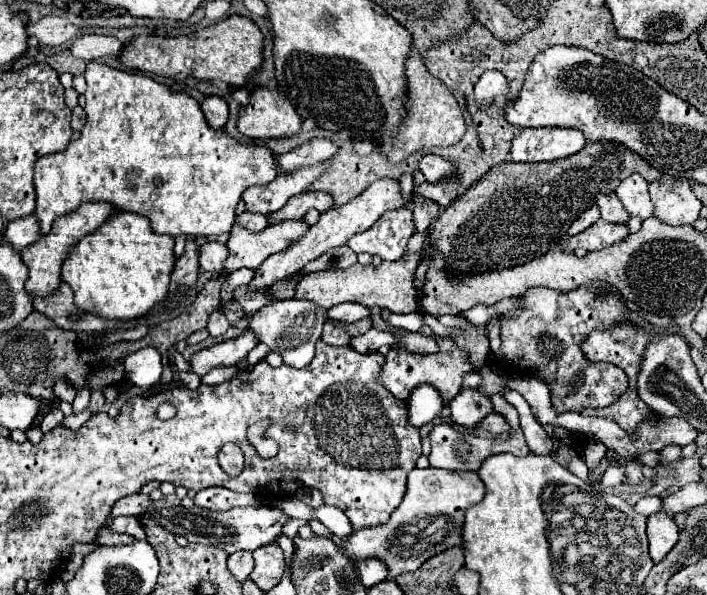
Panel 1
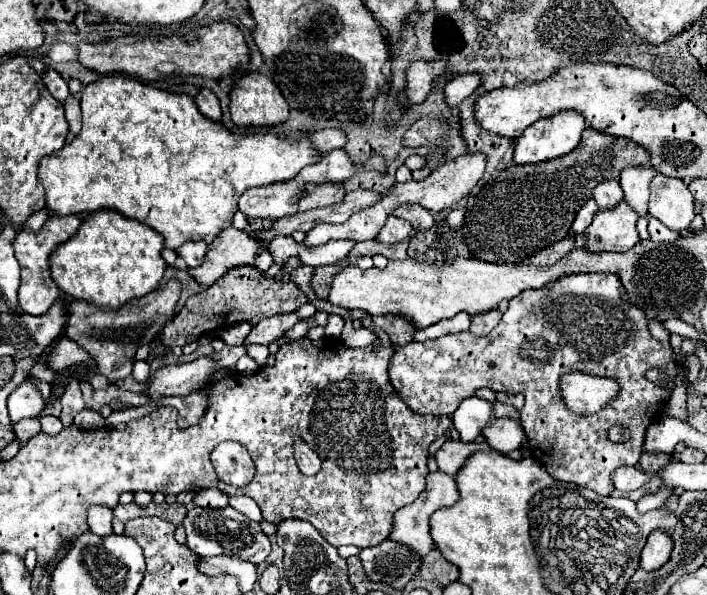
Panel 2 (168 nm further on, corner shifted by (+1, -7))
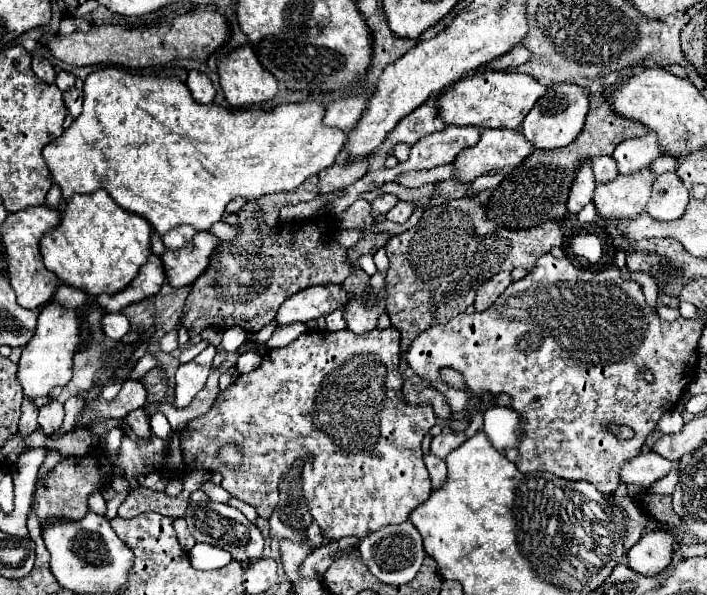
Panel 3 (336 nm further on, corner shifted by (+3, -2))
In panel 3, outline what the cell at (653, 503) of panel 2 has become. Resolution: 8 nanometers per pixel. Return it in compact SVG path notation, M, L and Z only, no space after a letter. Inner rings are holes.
M680 469L678 471L670 471L670 475L666 475L666 477L662 477L658 483L654 483L650 489L654 491L654 493L658 493L658 495L670 495L670 493L674 493L674 487L676 487L676 483L678 483L678 473L680 473Z

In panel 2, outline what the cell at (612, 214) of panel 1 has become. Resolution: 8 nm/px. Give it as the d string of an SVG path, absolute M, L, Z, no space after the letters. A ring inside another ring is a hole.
M610 180L604 184L598 184L594 188L594 200L598 204L598 208L616 208L616 204L620 204L622 200L622 188L618 184L618 180Z

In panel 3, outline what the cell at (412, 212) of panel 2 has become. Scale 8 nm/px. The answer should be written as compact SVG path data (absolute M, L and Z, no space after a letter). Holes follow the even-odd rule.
M386 193L386 195L376 197L370 205L372 205L372 211L374 211L374 213L382 213L382 215L386 215L386 213L394 207L394 203L398 203L398 197Z

